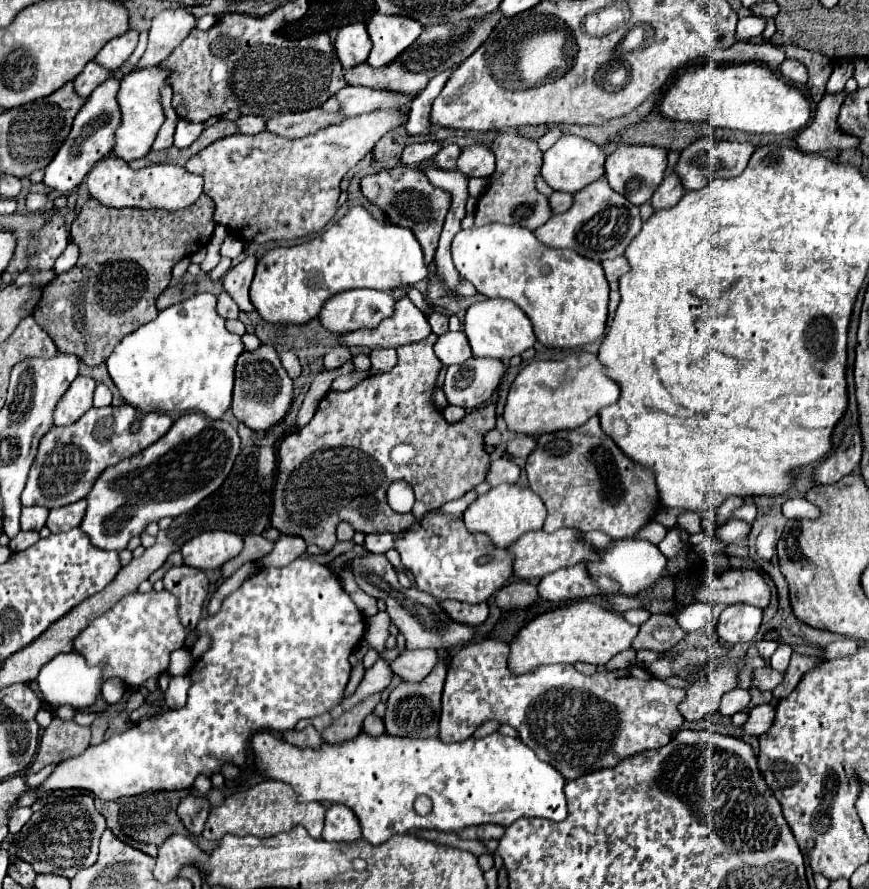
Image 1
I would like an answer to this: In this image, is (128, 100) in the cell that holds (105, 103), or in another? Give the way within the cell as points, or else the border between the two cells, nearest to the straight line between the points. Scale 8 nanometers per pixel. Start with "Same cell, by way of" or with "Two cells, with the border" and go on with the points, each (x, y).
Two cells, with the border (111, 153), (115, 144), (115, 131), (121, 122), (121, 112), (116, 96), (123, 77), (128, 75), (131, 69)

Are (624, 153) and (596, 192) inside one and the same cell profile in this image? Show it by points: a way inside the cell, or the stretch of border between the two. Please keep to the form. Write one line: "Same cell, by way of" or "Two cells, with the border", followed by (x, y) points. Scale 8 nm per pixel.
Two cells, with the border (605, 177), (609, 185), (617, 193), (624, 195), (631, 203), (639, 206)

